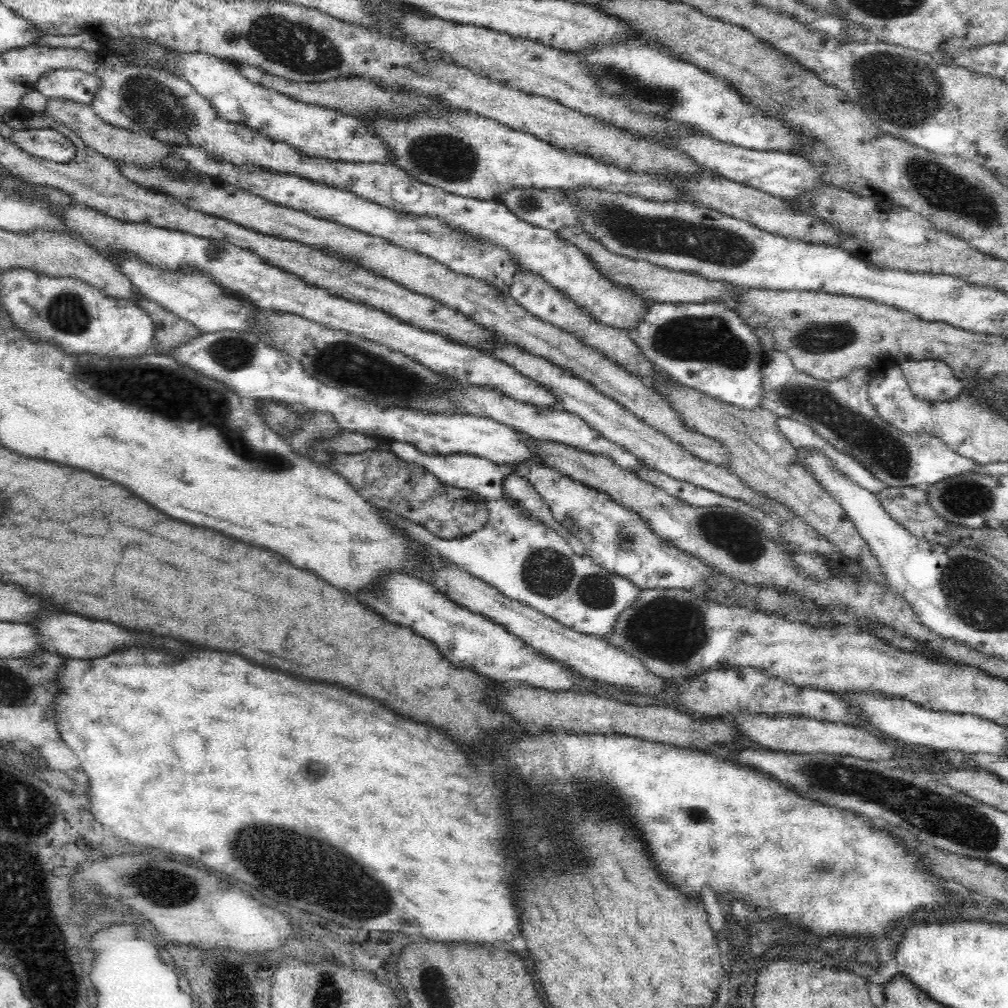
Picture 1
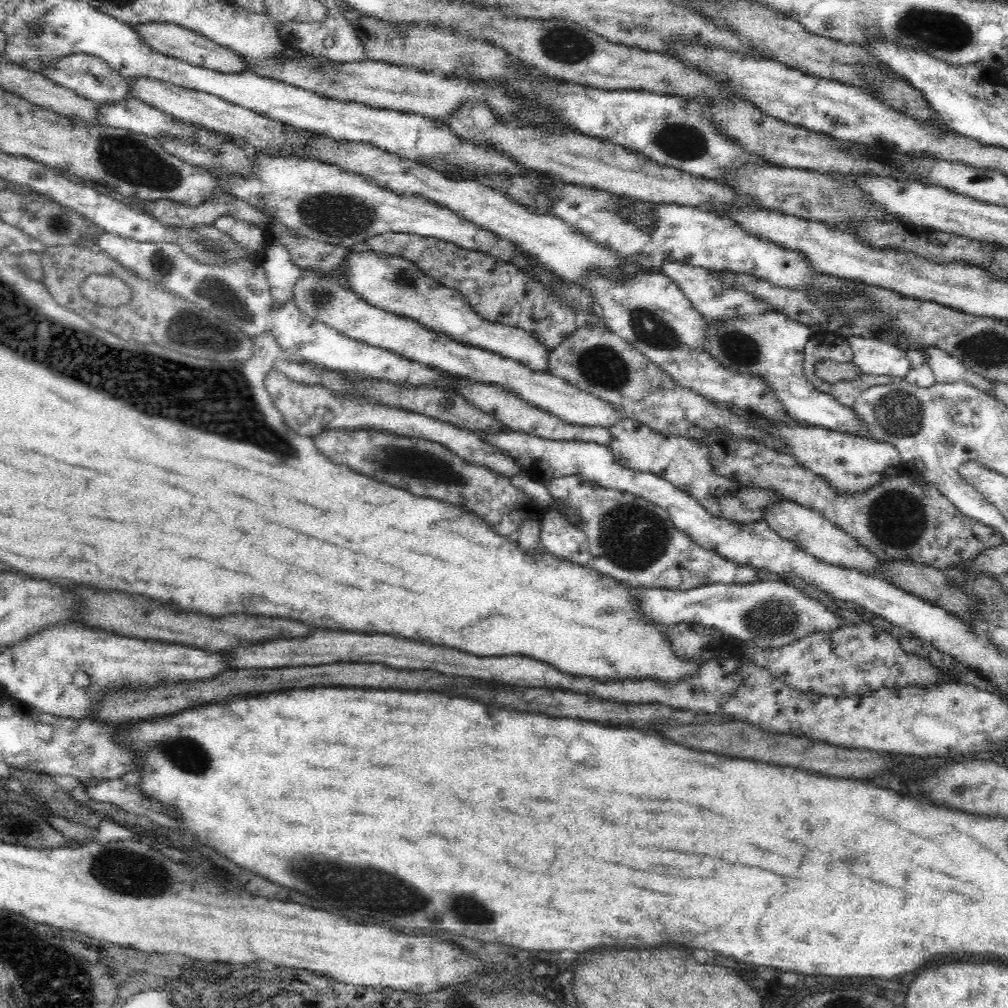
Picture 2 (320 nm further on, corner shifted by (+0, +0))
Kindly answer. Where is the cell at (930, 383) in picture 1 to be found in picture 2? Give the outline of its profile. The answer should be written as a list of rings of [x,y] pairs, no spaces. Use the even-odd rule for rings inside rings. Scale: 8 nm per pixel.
[[[846,336],[853,350],[853,362],[861,372],[872,376],[904,378],[909,370],[906,350],[872,336]]]

